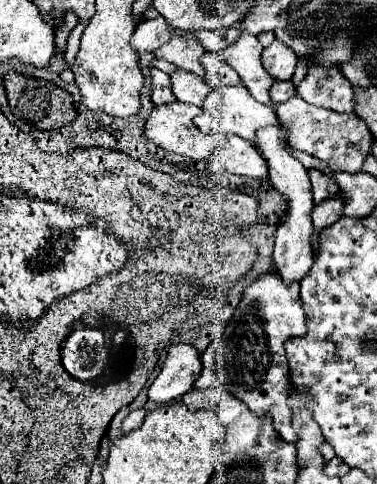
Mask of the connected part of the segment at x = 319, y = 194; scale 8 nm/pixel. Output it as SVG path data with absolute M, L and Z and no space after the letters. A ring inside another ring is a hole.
M315 168L309 170L309 180L311 180L311 184L313 184L313 200L315 200L317 204L323 202L325 198L331 198L331 196L339 194L337 182L335 182L331 176L327 176L327 174L323 174L323 172L315 170Z

